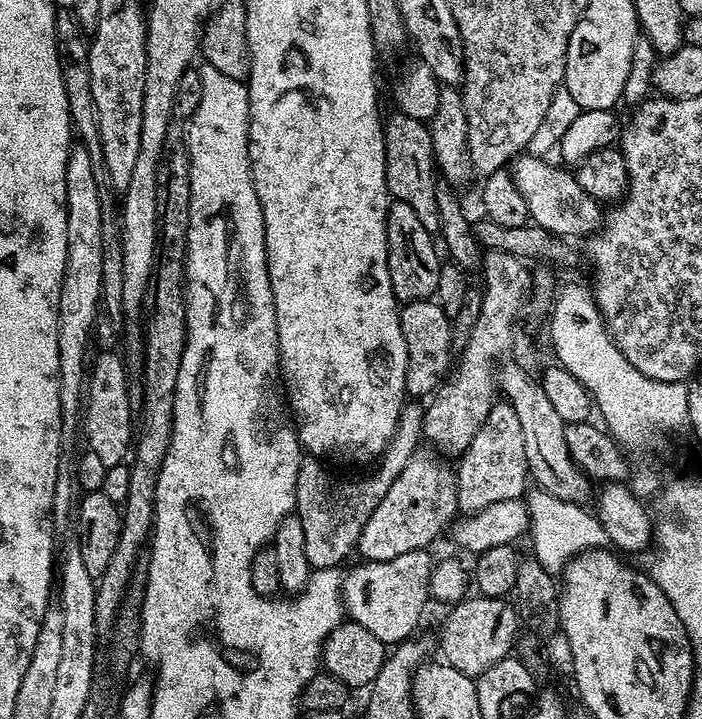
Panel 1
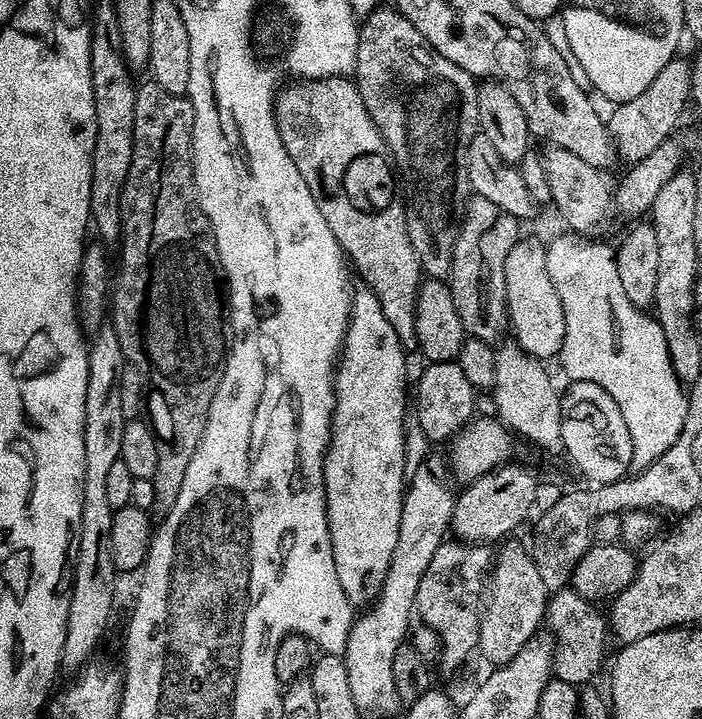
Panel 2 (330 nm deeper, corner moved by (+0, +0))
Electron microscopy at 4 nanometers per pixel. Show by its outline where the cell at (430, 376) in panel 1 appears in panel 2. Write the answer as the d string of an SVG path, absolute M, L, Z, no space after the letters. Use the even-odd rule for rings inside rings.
M456 360L429 363L425 368L420 381L417 384L415 381L414 384L414 424L433 445L443 445L451 441L452 437L473 419L477 411L475 408L478 392L472 387L470 378L466 378L466 373Z

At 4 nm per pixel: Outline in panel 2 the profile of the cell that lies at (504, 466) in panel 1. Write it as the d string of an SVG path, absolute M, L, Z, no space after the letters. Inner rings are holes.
M516 538L509 539L504 546L494 556L490 569L490 591L480 621L478 652L492 666L510 662L523 648L528 647L530 638L541 631L545 623L550 595L546 582L542 582L542 577L538 574L538 566L534 566L531 551L525 545L523 548Z

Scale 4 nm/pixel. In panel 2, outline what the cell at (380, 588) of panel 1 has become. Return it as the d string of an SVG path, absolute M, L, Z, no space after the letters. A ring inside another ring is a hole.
M509 462L500 465L499 468L493 468L491 472L487 472L484 476L479 476L473 480L471 484L463 489L455 497L453 506L453 516L450 532L457 540L462 540L466 544L487 544L491 545L492 540L503 541L505 538L511 537L512 532L528 515L533 515L536 506L536 485L538 477L528 468L523 468L517 462Z

